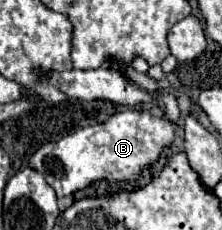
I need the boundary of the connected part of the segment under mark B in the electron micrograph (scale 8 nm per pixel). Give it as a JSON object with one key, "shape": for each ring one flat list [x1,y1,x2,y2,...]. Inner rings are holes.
{"shape":[[125,109,115,113,105,123,83,127,71,135,61,137,57,143,41,145,33,153,29,165,45,175,57,197,65,197,103,179,109,183,137,181,141,173,149,169,161,157,161,153,173,145,173,141,175,129,171,121,155,117,149,111]]}

